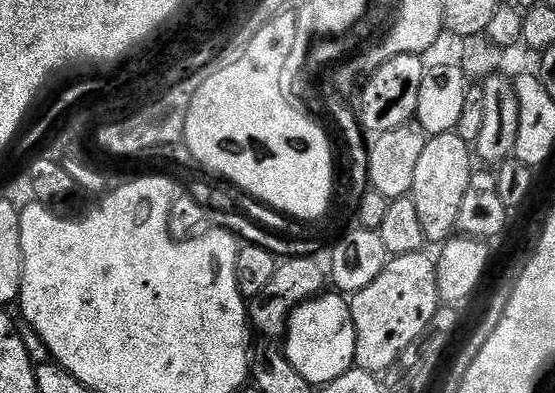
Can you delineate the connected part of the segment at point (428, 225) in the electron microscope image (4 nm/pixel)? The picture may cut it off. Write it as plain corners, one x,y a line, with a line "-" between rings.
455,130
429,137
416,162
409,197
416,202
420,227
431,245
441,246
455,235
460,218
460,202
464,202
464,190
468,190
470,176
476,171
475,165
470,165
470,156
472,160
471,145
466,144

